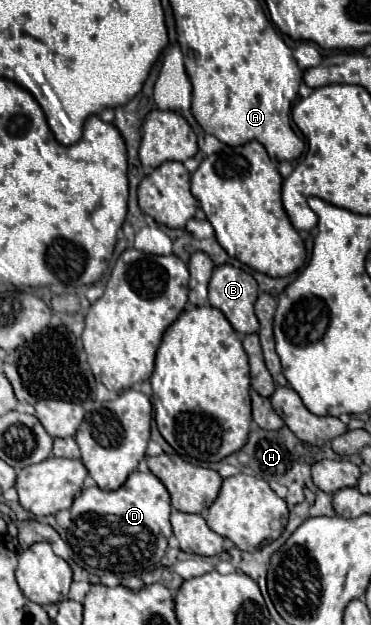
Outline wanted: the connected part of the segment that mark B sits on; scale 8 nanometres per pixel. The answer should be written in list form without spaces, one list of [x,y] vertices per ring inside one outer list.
[[[220,265],[212,273],[208,291],[210,305],[220,309],[240,335],[258,331],[260,325],[254,313],[258,283],[250,273],[234,265]]]

